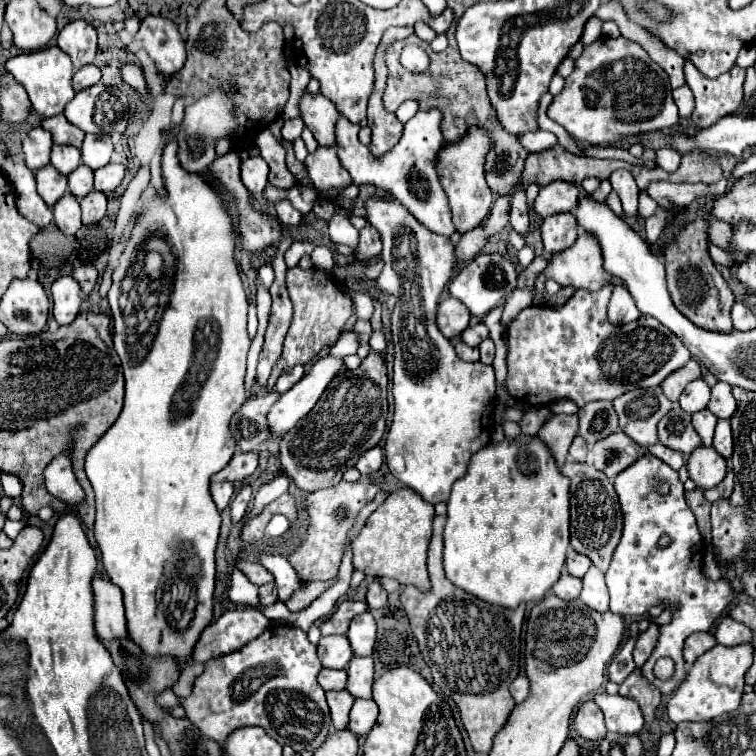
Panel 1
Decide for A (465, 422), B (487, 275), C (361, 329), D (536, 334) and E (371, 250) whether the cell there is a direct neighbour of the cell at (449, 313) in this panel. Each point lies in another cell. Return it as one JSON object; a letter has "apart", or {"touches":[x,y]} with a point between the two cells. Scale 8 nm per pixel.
{"A":{"touches":[436,324]},"B":{"touches":[462,303]},"C":"apart","D":"apart","E":"apart"}

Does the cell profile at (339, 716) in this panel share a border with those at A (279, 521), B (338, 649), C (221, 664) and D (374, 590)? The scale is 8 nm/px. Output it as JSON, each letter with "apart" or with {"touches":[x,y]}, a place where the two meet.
{"A":"apart","B":"apart","C":{"touches":[329,709]},"D":"apart"}

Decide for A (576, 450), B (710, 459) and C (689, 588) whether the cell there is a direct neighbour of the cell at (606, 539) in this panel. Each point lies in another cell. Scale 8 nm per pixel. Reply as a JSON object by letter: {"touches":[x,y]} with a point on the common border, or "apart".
{"A":{"touches":[577,461]},"B":"apart","C":{"touches":[622,524]}}

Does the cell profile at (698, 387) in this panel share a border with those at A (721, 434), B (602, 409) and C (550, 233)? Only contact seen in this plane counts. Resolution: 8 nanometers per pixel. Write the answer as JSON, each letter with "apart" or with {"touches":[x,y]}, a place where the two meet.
{"A":"apart","B":"apart","C":"apart"}

